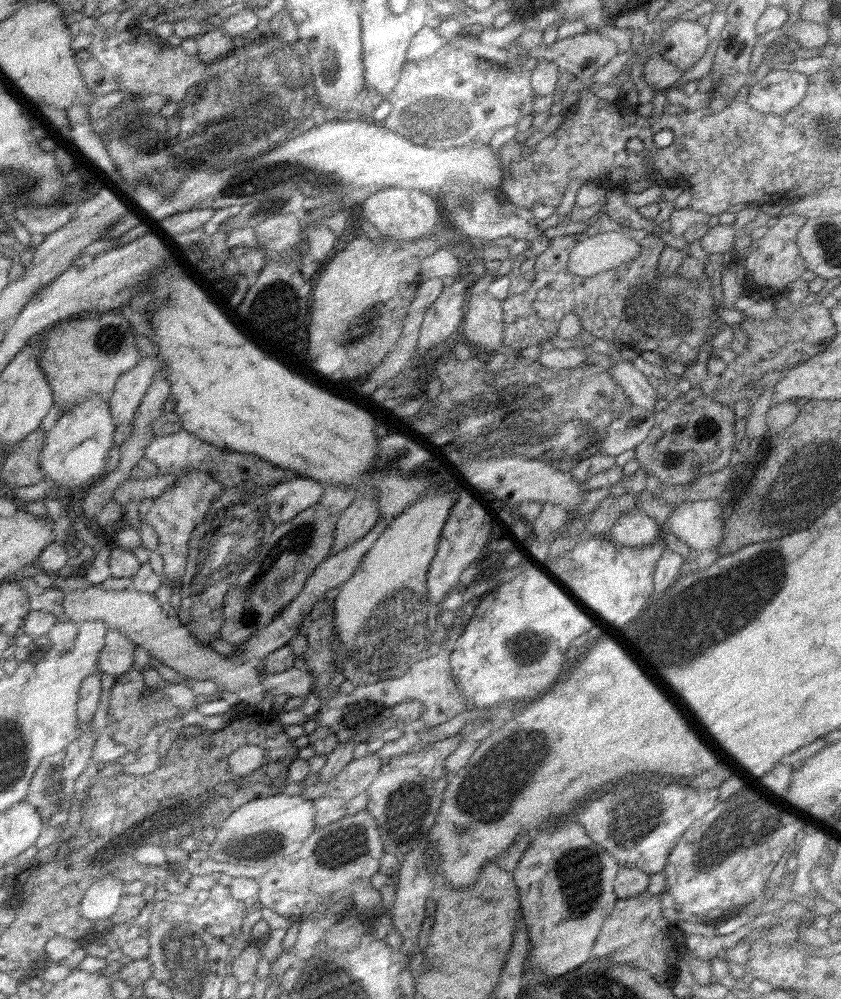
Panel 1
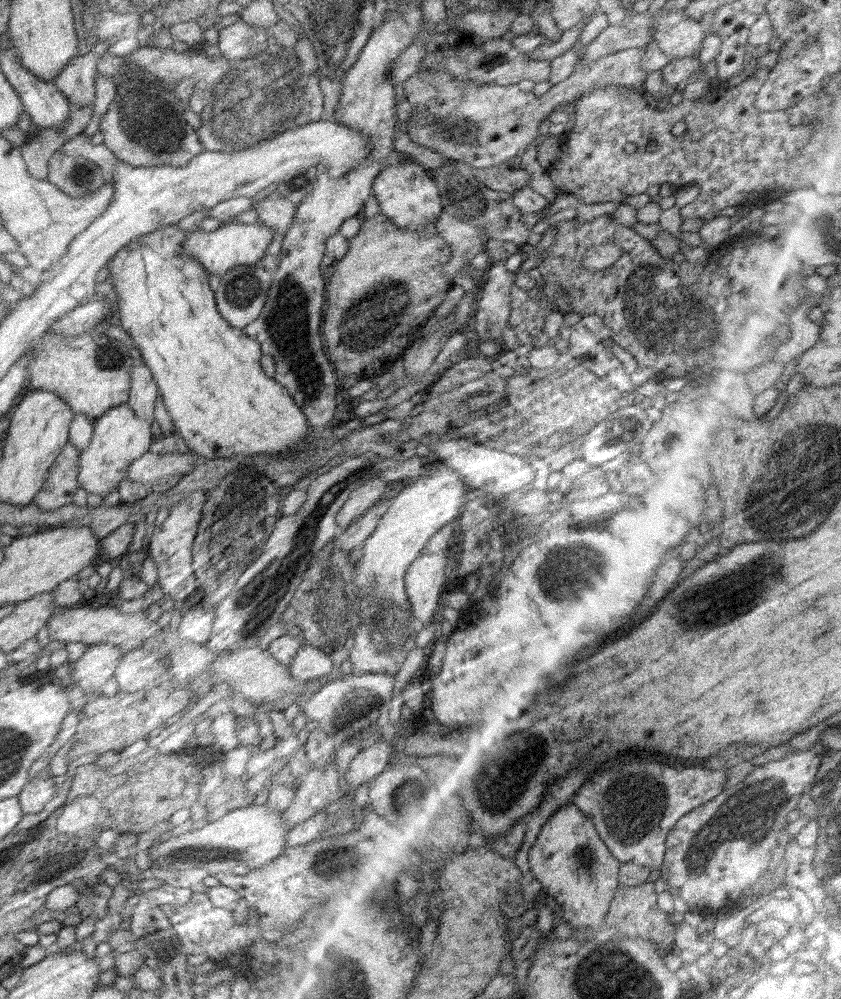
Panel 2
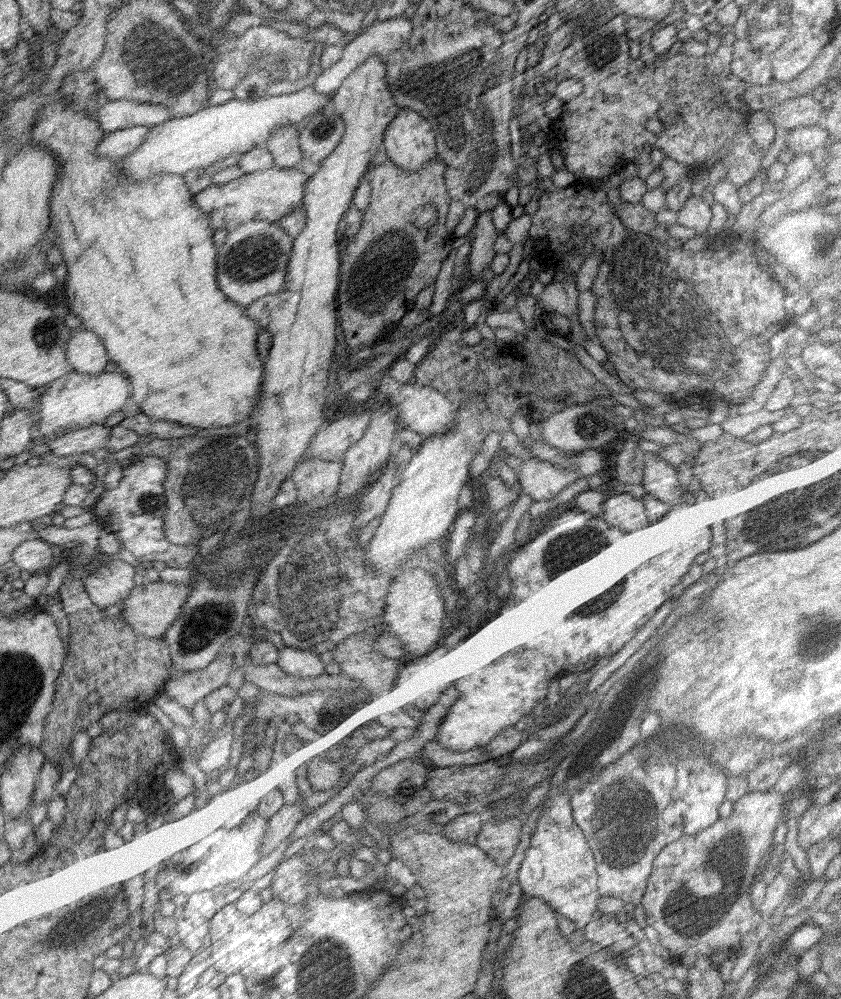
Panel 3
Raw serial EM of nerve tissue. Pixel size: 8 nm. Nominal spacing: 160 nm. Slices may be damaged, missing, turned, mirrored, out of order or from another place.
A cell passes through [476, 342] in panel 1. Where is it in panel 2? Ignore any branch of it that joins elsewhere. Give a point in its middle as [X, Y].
[493, 306]

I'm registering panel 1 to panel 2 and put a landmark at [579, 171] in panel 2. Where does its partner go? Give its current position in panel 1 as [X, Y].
[575, 162]

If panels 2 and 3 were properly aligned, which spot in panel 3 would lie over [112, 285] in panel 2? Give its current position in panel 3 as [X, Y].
[80, 259]

